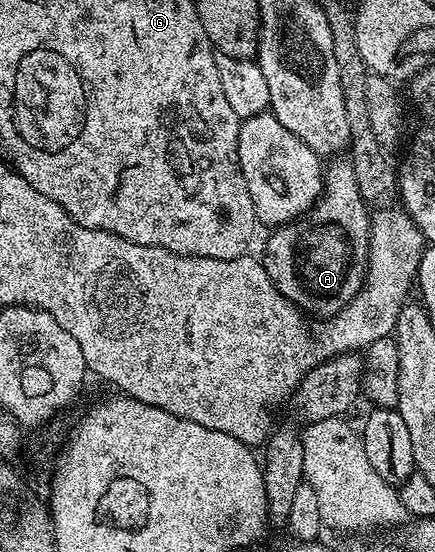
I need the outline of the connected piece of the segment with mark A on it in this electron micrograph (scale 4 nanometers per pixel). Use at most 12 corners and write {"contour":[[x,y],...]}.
{"contour":[[348,161],[275,228],[262,262],[309,316],[364,287],[370,207]]}

